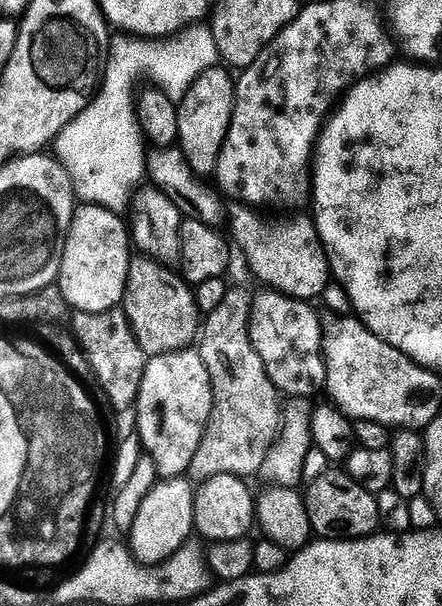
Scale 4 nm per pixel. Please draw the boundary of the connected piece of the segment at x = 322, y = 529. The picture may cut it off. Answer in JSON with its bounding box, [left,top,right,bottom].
[303,468,382,540]

